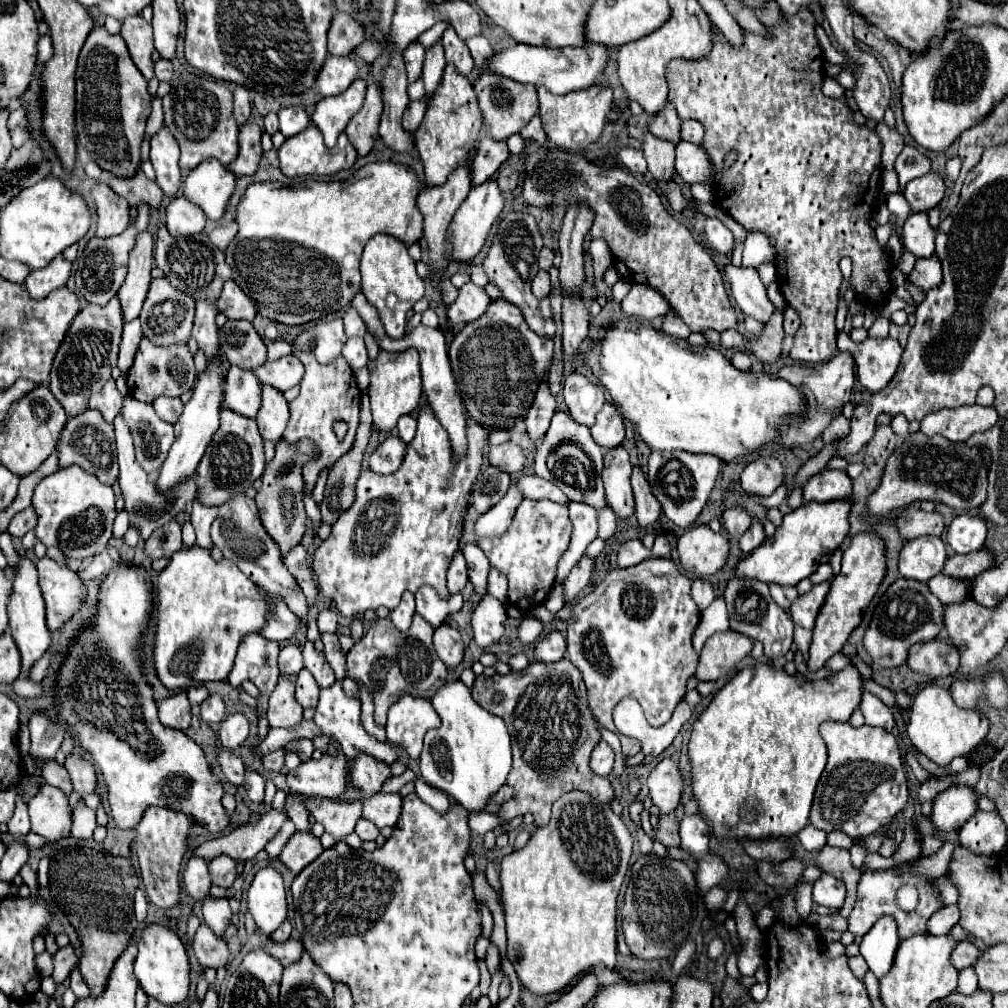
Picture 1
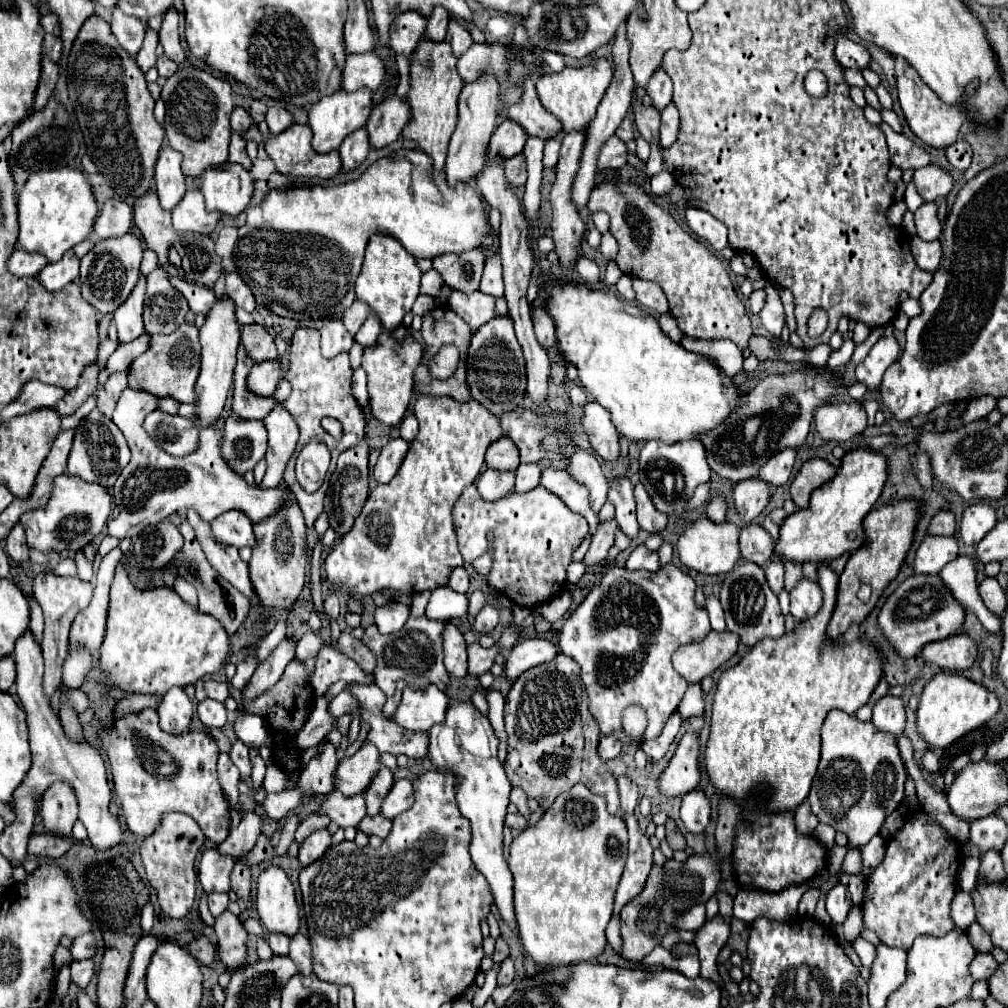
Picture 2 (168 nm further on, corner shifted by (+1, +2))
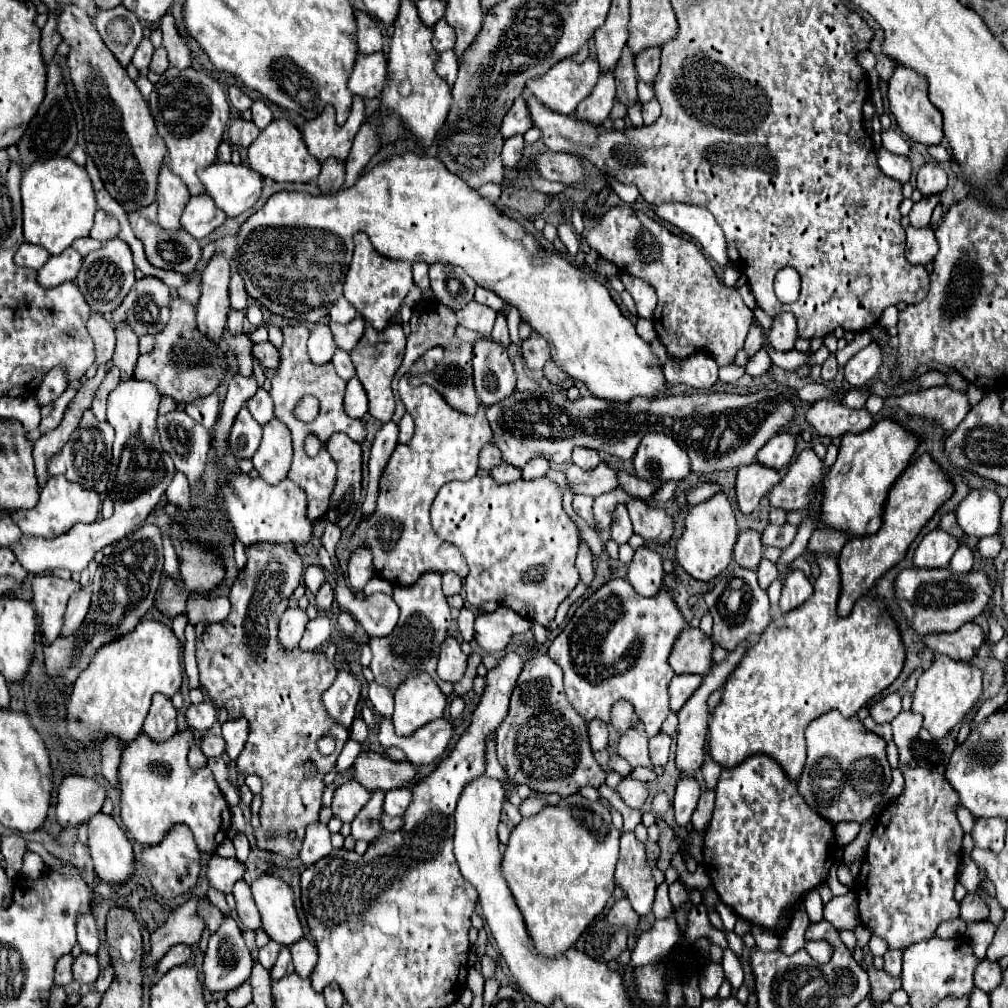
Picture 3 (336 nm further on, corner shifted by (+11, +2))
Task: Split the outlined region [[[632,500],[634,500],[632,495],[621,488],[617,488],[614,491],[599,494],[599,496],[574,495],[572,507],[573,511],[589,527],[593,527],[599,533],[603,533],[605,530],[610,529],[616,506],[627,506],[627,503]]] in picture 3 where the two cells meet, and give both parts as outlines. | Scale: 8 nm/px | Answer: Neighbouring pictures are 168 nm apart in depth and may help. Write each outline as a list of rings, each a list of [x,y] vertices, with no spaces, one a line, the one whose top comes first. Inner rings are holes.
[[[621,488],[599,494],[599,496],[594,496],[593,512],[596,520],[595,529],[598,530],[599,533],[603,533],[605,530],[610,529],[616,506],[627,506],[627,503],[632,500],[634,500],[632,495]]]
[[[578,494],[573,497],[573,511],[585,521],[589,527],[596,528],[596,520],[593,512],[594,496]]]

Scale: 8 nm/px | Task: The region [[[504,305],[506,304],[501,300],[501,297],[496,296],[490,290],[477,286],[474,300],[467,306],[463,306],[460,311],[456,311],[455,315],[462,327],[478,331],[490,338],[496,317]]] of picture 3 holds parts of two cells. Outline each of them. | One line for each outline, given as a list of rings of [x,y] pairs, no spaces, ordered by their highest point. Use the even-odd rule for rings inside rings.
[[[481,286],[476,287],[474,300],[476,303],[480,303],[480,305],[485,305],[487,308],[493,309],[497,314],[499,314],[499,311],[506,305],[505,302],[501,300],[501,297],[496,296],[495,293]]]
[[[475,300],[468,303],[467,306],[463,306],[463,309],[460,311],[456,311],[455,315],[459,325],[466,327],[466,329],[478,331],[478,333],[486,335],[488,338],[490,338],[496,317],[498,316],[493,309],[480,305]]]

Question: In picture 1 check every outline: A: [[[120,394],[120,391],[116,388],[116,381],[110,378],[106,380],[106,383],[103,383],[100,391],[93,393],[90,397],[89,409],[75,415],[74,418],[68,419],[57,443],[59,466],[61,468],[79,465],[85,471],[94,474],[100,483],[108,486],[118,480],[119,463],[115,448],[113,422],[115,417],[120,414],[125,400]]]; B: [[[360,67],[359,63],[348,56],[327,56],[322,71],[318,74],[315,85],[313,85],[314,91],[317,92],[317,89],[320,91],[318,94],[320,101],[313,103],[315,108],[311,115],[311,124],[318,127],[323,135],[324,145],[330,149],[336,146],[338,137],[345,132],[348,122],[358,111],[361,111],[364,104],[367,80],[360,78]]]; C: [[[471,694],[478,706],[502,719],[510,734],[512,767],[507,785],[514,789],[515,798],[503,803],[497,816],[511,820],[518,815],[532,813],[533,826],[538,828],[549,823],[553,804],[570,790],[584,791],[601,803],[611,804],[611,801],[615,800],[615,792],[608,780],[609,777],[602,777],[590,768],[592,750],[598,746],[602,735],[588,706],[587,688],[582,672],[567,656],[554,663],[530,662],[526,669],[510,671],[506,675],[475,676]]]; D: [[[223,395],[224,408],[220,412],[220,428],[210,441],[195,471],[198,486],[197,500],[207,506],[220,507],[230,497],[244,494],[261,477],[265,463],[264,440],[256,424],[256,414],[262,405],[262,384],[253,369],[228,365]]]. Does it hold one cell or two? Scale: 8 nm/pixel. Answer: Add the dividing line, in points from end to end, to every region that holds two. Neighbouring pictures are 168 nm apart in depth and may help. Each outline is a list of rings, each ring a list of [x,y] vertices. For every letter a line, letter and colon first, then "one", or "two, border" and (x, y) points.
A: two, border (89, 408), (95, 408), (106, 420), (112, 423)
B: two, border (359, 78), (356, 78), (338, 94), (320, 97)
C: one
D: two, border (224, 407), (231, 409), (237, 414), (254, 418)

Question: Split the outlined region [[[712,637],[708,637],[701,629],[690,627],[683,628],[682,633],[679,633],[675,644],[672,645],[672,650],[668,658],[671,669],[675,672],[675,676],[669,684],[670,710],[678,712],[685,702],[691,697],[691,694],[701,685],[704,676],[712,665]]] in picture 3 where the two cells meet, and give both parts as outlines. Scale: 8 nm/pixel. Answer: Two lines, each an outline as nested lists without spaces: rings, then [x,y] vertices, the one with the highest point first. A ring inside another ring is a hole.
[[[683,628],[679,633],[668,658],[669,665],[676,675],[699,674],[709,672],[712,665],[712,637],[708,637],[701,629]]]
[[[682,674],[675,675],[669,684],[670,710],[678,712],[691,694],[701,685],[704,675]]]

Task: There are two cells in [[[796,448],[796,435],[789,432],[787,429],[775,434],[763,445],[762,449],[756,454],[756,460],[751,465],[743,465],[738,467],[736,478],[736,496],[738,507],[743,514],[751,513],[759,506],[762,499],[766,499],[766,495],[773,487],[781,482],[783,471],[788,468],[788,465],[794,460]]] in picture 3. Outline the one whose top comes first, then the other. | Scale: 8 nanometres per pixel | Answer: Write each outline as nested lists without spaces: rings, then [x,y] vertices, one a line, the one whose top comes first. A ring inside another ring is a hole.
[[[787,429],[775,434],[763,445],[756,454],[756,460],[762,465],[777,469],[779,472],[785,471],[788,465],[794,460],[796,448],[796,435]]]
[[[755,460],[751,465],[738,467],[736,496],[738,507],[743,514],[751,513],[773,487],[781,482],[783,472],[777,471]]]

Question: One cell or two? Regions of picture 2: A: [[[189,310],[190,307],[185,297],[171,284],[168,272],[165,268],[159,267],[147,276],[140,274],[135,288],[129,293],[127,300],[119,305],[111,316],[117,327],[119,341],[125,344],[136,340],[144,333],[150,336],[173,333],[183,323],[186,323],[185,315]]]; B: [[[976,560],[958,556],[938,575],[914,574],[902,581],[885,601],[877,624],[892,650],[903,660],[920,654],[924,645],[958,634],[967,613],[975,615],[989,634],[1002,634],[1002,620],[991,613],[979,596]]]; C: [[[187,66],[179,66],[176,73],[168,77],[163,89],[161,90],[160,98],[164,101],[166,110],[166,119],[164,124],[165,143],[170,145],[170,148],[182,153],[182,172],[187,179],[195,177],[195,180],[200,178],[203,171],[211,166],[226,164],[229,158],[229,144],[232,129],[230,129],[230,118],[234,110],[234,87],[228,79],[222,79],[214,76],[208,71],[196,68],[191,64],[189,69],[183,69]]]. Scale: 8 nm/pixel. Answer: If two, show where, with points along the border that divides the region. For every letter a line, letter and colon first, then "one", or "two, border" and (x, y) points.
A: two, border (146, 276), (146, 289), (141, 313), (143, 330), (145, 332)
B: two, border (938, 575), (944, 587), (966, 613)
C: one

